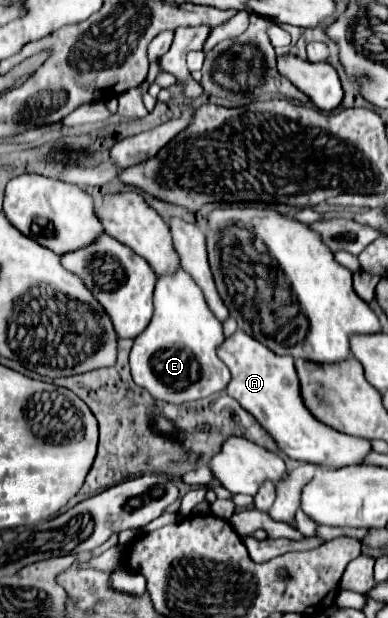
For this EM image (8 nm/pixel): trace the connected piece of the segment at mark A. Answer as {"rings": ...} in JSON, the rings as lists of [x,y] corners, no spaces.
{"rings":[[[242,330],[224,338],[218,346],[218,356],[232,374],[226,392],[266,428],[266,432],[290,458],[312,462],[322,468],[342,468],[362,462],[362,458],[370,452],[368,440],[342,434],[310,414],[300,396],[300,382],[292,356],[278,356],[270,352],[270,348]]]}

